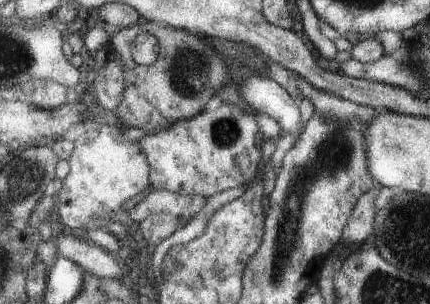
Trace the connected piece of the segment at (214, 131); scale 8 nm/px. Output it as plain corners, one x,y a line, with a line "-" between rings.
221,106
213,112
201,112
197,116
174,123
171,128
145,135
140,141
141,150
145,152
149,166
151,166
150,182
155,189
172,191
176,194
197,196
204,198
215,196
229,188
250,185
259,177
261,164
261,144
263,134
259,130
257,118
253,112
243,112
239,106

